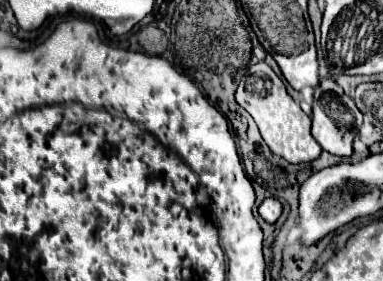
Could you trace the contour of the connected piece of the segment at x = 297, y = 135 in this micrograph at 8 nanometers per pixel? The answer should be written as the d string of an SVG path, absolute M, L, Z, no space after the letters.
M264 61L248 67L244 79L238 85L236 101L240 107L244 107L252 115L252 119L256 121L262 133L262 139L266 141L266 145L274 155L286 159L288 163L308 163L318 159L318 155L322 153L320 145L310 133L310 117L288 95L284 81Z

